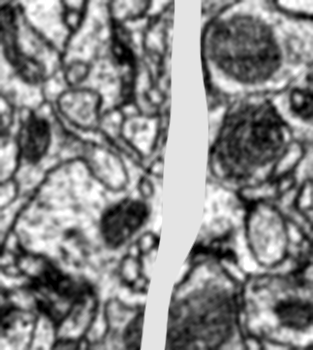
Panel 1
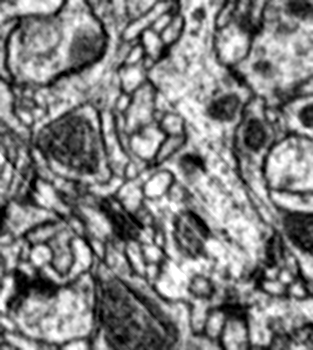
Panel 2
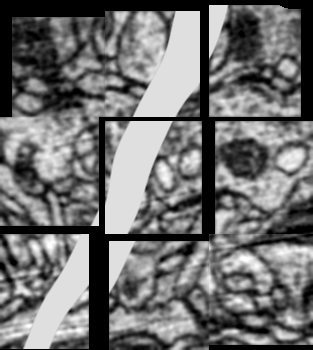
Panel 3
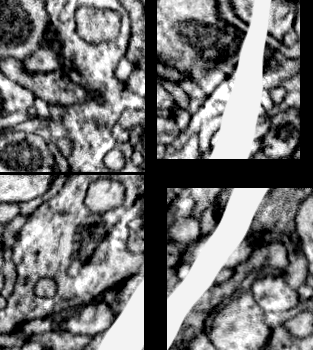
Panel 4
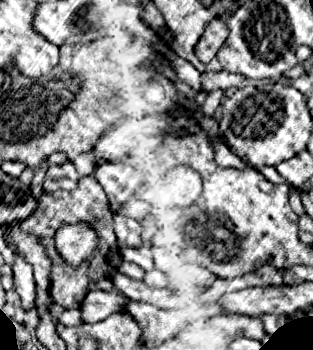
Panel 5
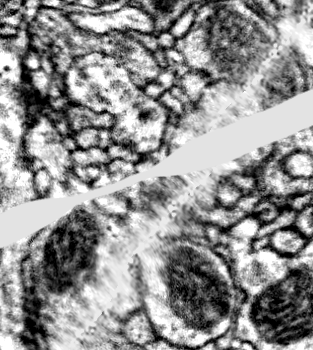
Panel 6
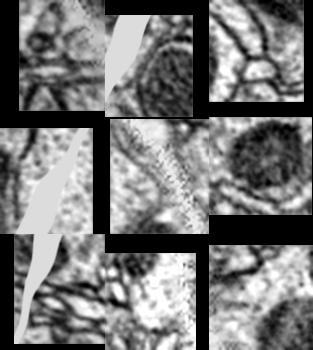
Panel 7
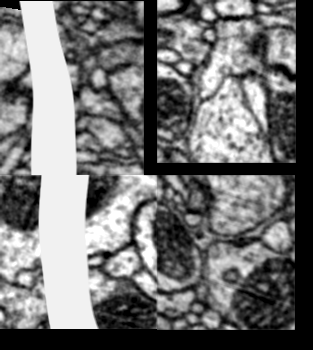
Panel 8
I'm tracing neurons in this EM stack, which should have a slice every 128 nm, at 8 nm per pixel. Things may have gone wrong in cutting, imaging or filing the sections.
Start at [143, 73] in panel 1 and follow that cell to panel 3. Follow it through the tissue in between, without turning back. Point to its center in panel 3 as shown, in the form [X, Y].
[84, 191]

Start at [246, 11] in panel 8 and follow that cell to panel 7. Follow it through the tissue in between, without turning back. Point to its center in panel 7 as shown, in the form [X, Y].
[93, 309]

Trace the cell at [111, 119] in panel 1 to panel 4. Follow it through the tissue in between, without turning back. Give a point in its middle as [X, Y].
[129, 119]

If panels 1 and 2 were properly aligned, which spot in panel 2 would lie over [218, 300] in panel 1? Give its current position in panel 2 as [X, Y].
[108, 298]

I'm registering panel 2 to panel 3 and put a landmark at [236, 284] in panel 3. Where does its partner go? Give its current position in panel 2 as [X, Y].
[55, 263]

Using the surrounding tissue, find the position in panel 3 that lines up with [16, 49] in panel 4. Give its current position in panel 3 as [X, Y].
[57, 60]

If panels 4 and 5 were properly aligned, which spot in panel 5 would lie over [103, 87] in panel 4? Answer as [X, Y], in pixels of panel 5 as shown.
[151, 81]

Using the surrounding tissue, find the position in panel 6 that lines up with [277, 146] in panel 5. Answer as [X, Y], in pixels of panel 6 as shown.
[170, 317]

